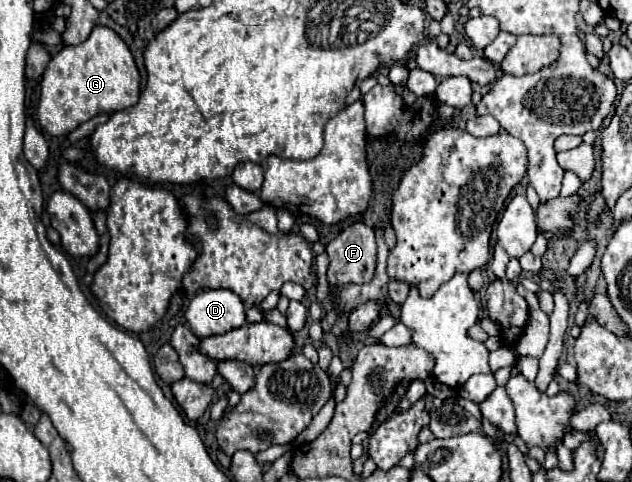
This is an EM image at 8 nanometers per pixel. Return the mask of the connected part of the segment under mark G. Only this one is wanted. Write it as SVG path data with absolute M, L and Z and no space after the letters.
M94 26L88 40L64 46L52 56L42 82L38 122L52 136L64 136L98 114L130 108L140 98L140 72L128 44L110 28Z

